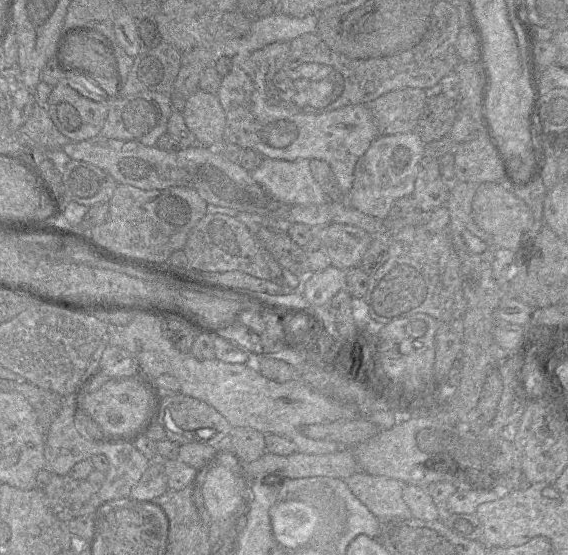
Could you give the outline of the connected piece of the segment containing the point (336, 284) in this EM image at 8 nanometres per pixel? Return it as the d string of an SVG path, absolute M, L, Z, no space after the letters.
M332 265L320 272L309 274L303 280L303 296L311 306L326 305L330 299L345 288L346 271L336 268Z

